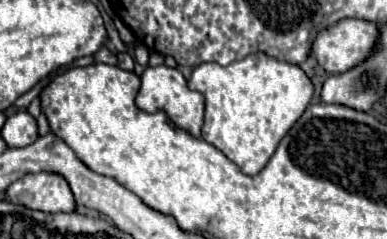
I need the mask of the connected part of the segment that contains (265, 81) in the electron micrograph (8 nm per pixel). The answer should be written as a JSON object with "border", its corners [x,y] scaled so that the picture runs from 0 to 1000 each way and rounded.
{"border":[[[680,218],[643,226],[628,251],[612,251],[587,276],[571,276],[561,259],[514,268],[499,285],[499,310],[488,326],[488,368],[530,402],[530,519],[519,552],[530,594],[566,619],[597,678],[607,678],[643,736],[669,728],[680,711],[680,695],[695,678],[700,644],[711,636],[716,603],[726,594],[726,577],[773,502],[773,485],[788,469],[788,452],[809,410],[809,351],[767,268],[716,251]]]}

